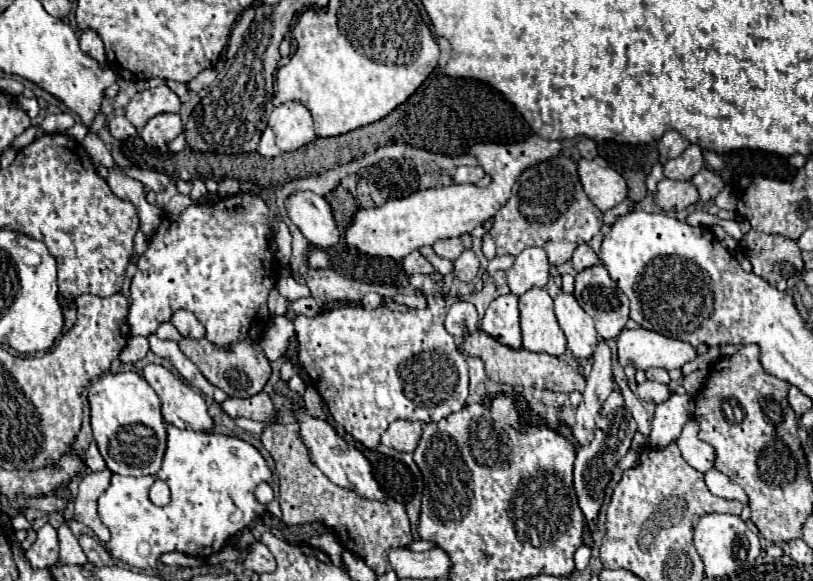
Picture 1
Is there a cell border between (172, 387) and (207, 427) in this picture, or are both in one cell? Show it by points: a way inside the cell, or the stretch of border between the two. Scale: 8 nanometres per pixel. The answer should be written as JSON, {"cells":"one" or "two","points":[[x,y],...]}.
{"cells":"one","points":[[185,409]]}

